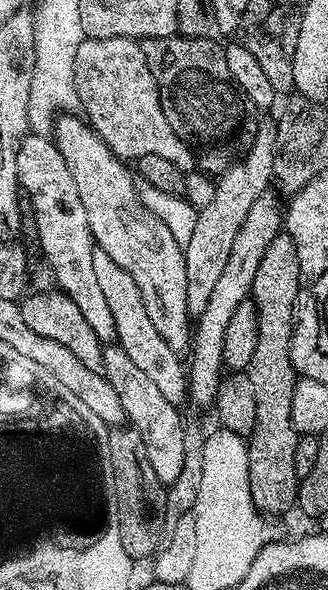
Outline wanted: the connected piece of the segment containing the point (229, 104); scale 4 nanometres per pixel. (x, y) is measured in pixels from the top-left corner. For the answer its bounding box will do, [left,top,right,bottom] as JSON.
[140,34,255,174]

